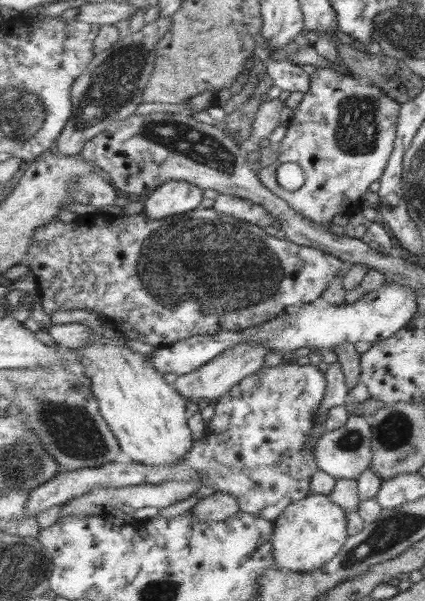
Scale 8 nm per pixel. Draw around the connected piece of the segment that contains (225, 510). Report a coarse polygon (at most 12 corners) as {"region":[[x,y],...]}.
{"region":[[216,492],[192,508],[201,521],[224,521],[239,513],[239,500]]}

